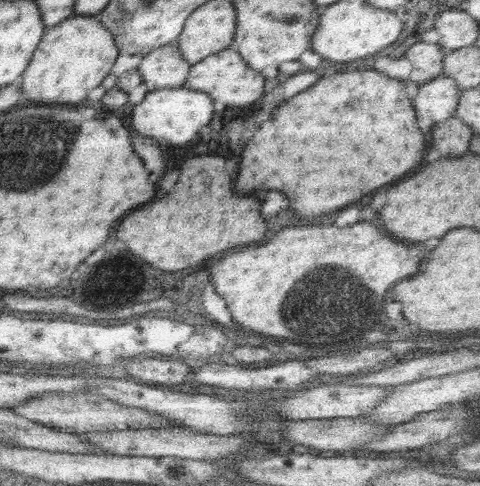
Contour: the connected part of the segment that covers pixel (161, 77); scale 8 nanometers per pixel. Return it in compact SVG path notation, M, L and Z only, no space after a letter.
M171 44L151 50L136 68L149 91L184 86L190 69L191 64Z

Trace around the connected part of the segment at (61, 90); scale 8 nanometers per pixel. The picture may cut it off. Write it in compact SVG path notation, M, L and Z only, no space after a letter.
M74 14L60 24L47 28L26 70L22 73L20 86L22 86L24 96L36 104L52 104L53 106L80 104L82 100L86 100L91 90L102 84L102 81L110 74L117 58L116 41L97 16L87 17Z

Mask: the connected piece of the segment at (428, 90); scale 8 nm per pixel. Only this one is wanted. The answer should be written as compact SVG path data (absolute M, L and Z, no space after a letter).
M440 76L426 84L419 85L419 93L414 98L414 110L418 114L418 126L420 126L420 130L426 134L439 122L454 117L460 95L461 90L455 84L453 78L450 77Z

